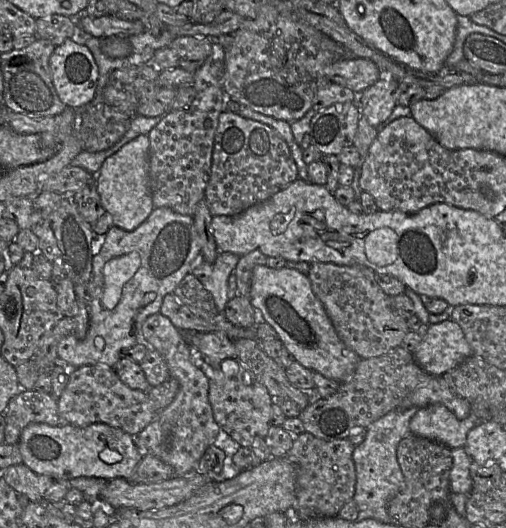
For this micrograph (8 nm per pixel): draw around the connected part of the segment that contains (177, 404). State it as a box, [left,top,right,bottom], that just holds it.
[134,313,223,476]

